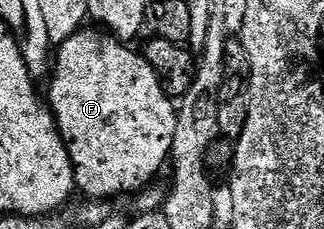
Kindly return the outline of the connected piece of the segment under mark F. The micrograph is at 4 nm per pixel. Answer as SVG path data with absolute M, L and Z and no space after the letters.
M79 29L65 43L56 47L51 62L47 102L51 107L53 121L57 124L57 131L68 145L76 189L82 190L85 193L82 195L93 200L113 200L116 194L127 194L131 190L137 192L150 185L156 179L153 177L160 172L161 165L170 161L178 107L174 100L172 102L165 95L161 87L162 79L144 53L137 51L136 54L132 45L100 29L87 29Z

